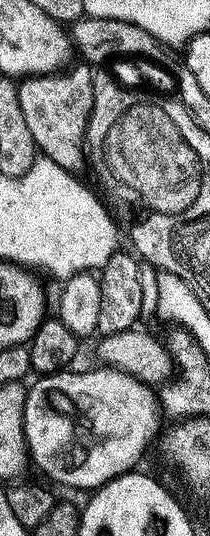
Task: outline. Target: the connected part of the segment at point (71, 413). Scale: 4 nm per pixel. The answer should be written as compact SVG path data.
M99 366L96 372L68 370L57 376L36 379L35 389L27 393L25 438L29 460L51 480L67 488L80 488L94 493L117 478L134 473L143 460L147 447L159 432L161 400L156 389L136 376L117 368Z

